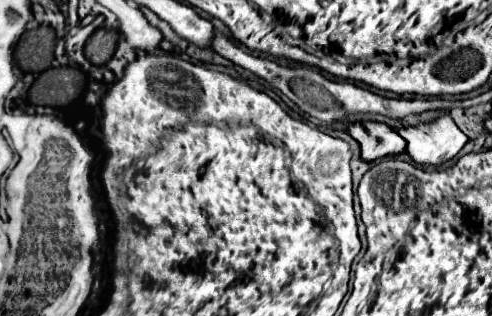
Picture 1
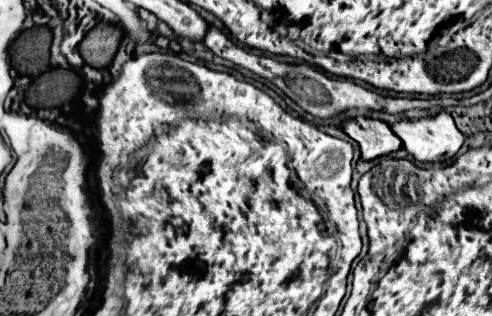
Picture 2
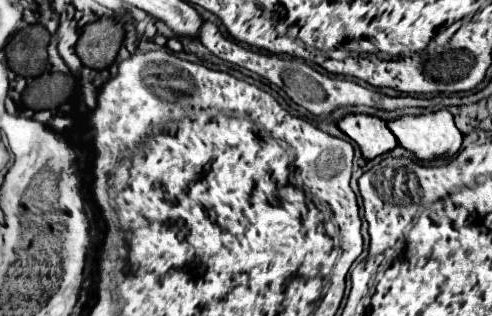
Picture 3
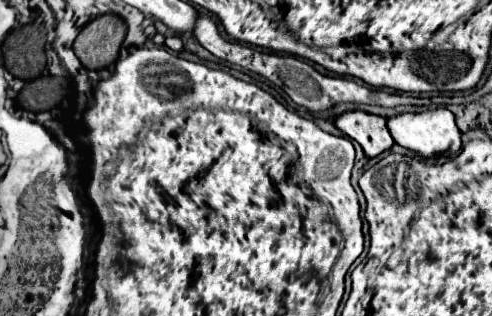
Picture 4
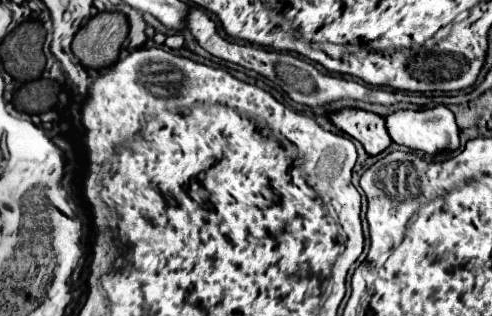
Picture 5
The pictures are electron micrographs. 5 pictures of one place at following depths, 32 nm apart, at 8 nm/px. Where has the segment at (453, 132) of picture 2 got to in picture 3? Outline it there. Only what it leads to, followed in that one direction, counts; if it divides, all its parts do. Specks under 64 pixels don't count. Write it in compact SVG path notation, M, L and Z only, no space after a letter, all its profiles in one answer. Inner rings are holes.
M442 108L438 112L426 112L420 116L400 116L396 120L390 120L388 128L394 134L394 138L398 140L398 144L404 146L406 150L410 150L412 154L416 154L420 160L454 156L462 146L462 132L456 128L454 116L446 108Z

